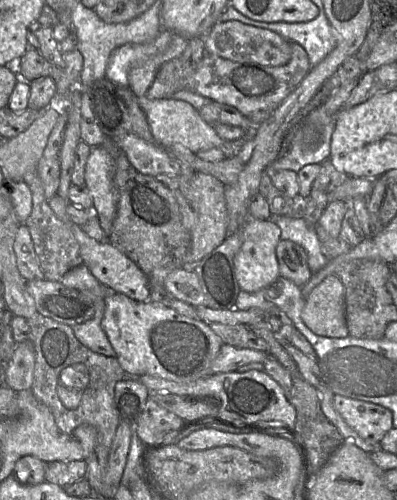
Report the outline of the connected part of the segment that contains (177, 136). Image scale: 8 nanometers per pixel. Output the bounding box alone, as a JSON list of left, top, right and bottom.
[139,98,224,153]

